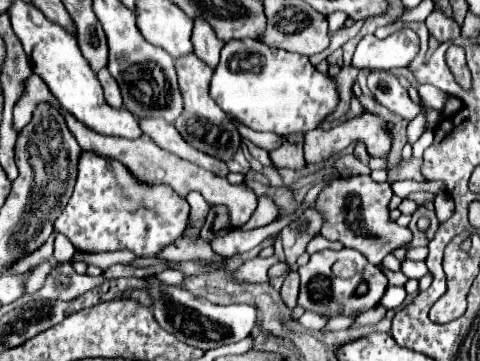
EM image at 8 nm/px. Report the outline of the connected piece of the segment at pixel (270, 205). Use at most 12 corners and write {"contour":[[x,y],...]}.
{"contour":[[260,196],[256,212],[242,226],[252,230],[274,222],[278,206],[272,198]]}

